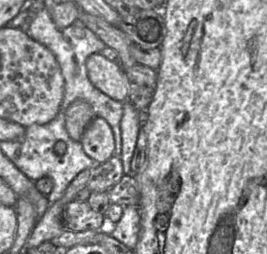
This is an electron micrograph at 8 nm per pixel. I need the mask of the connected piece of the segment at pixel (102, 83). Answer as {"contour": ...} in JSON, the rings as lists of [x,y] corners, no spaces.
{"contour":[[[99,53],[91,54],[86,60],[90,82],[98,90],[119,102],[129,98],[129,80],[124,69]]]}

